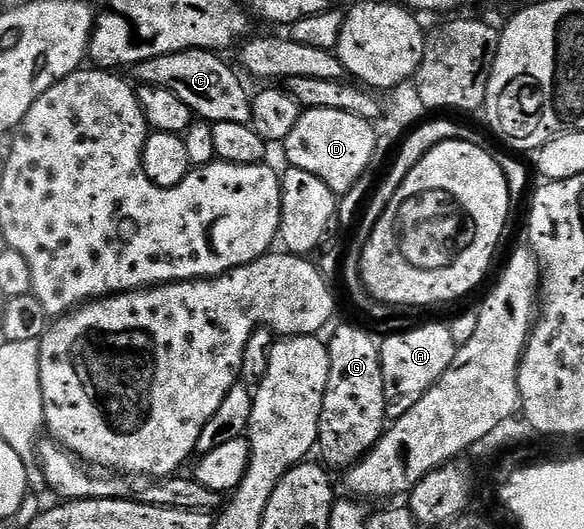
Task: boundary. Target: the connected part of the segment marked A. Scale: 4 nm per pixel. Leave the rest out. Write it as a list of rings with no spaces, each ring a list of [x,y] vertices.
[[[422,323],[410,332],[394,332],[380,341],[383,390],[385,391],[385,414],[390,421],[398,420],[431,385],[453,365],[459,347],[451,338],[451,330],[445,324]]]

